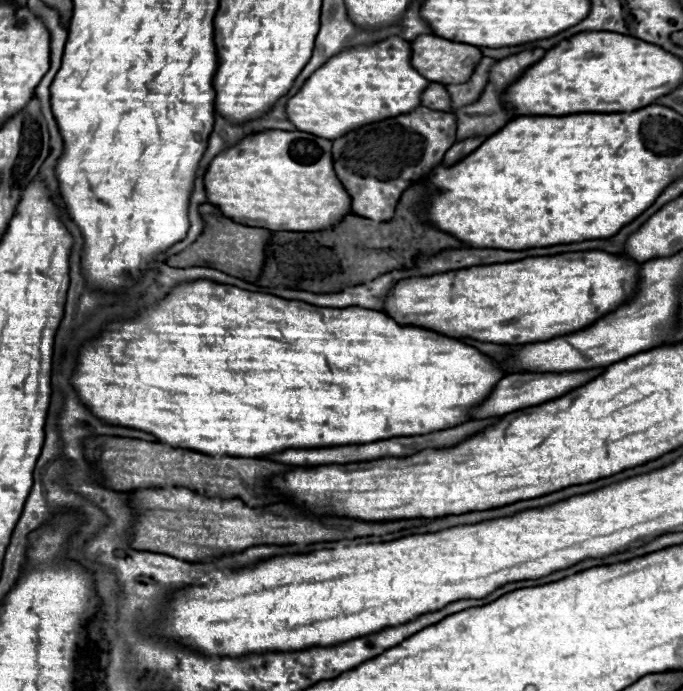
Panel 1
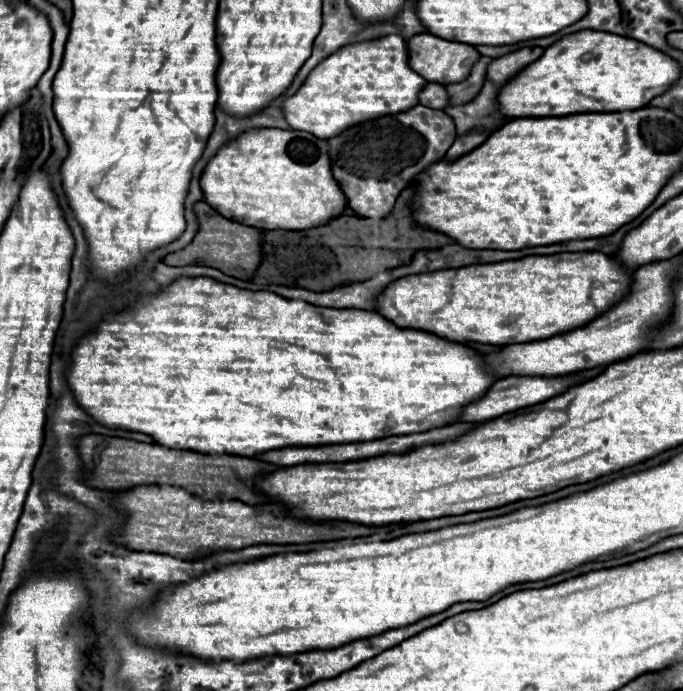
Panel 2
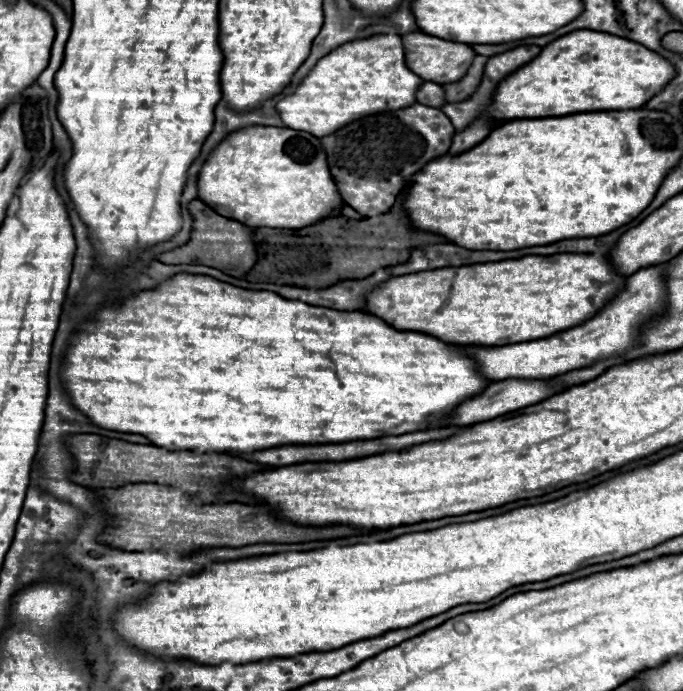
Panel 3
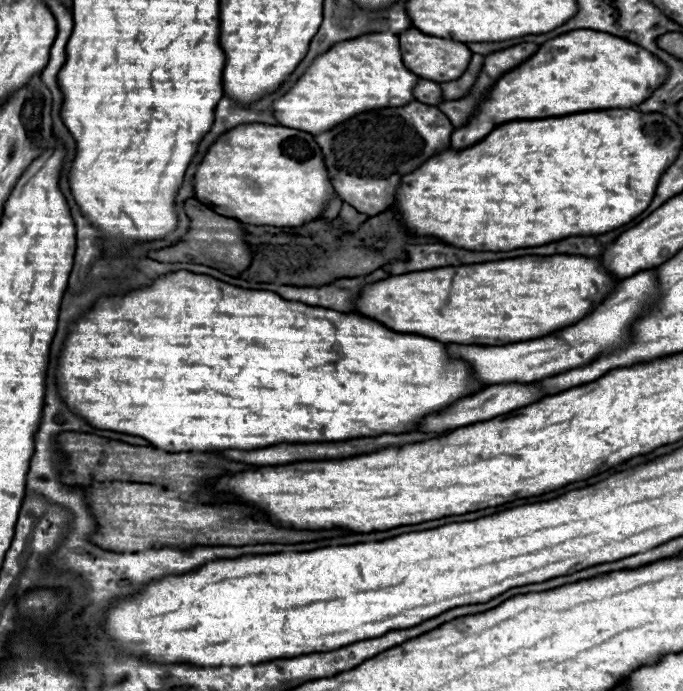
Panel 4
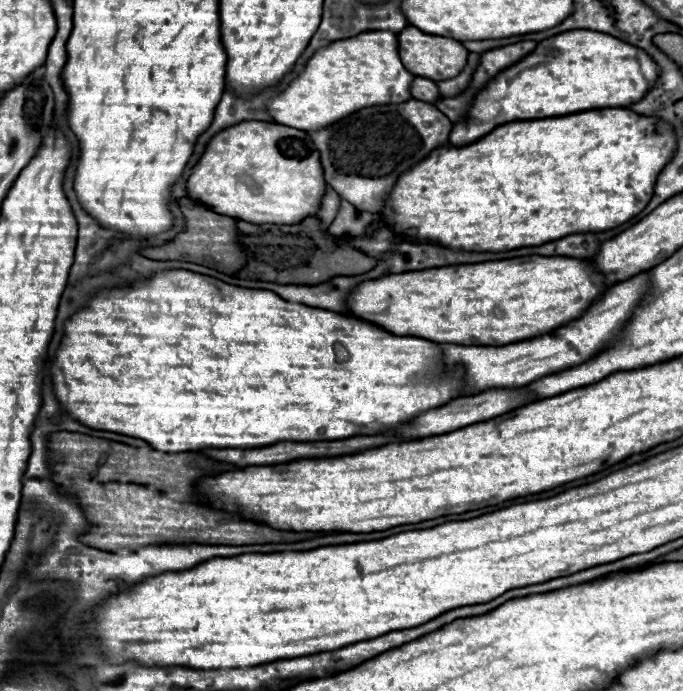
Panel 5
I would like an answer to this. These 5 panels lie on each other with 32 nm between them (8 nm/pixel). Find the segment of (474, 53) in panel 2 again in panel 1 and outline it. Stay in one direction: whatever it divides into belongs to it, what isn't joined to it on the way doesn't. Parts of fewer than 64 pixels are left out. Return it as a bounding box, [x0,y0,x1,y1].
[412,34,484,86]

